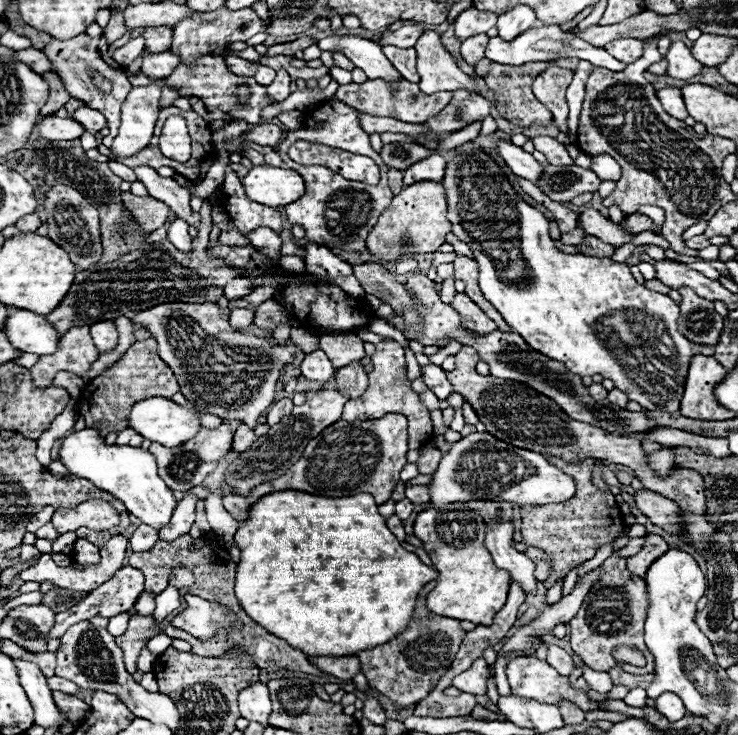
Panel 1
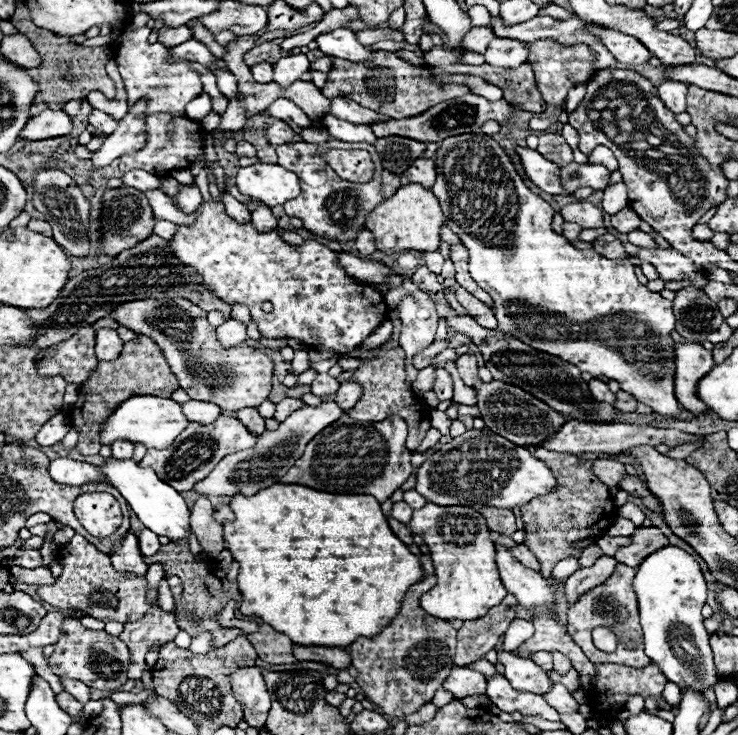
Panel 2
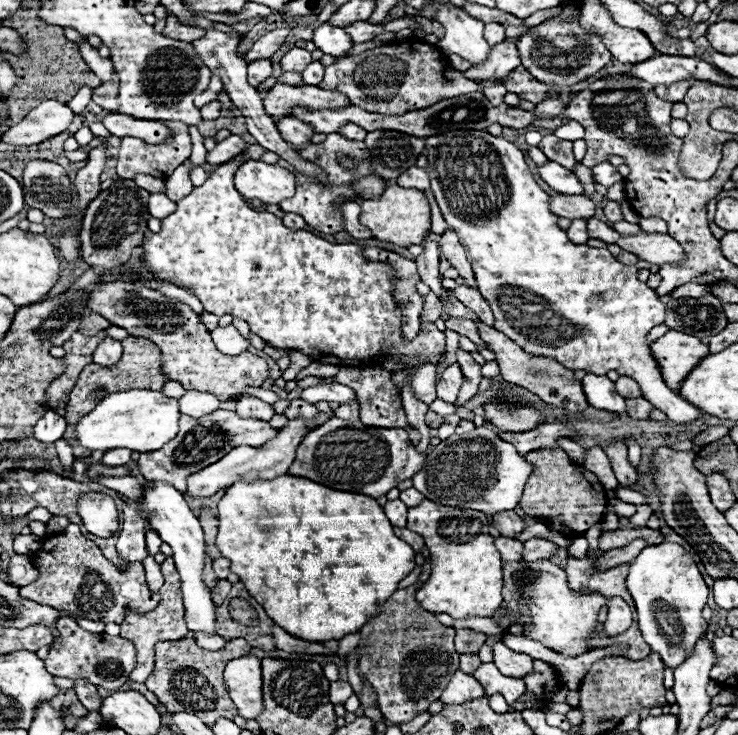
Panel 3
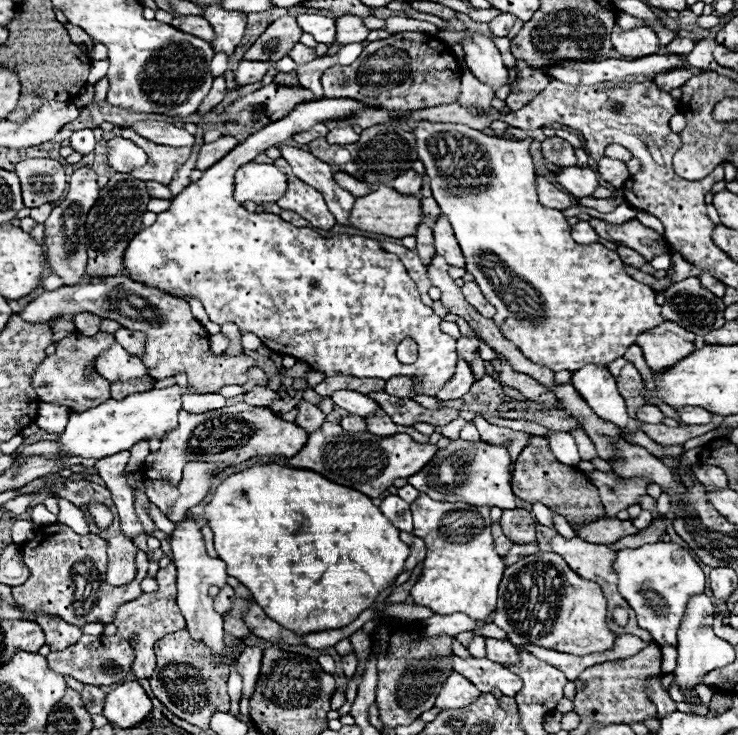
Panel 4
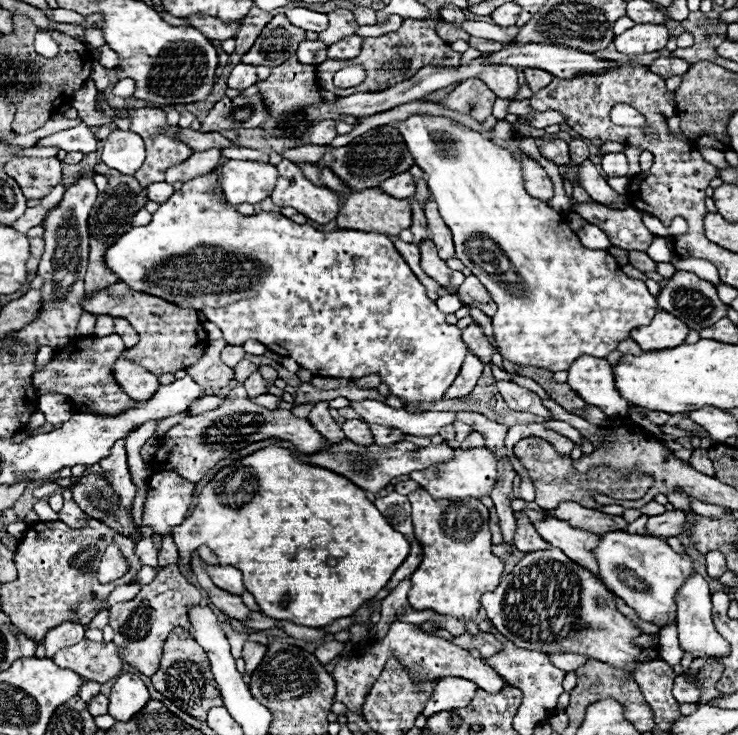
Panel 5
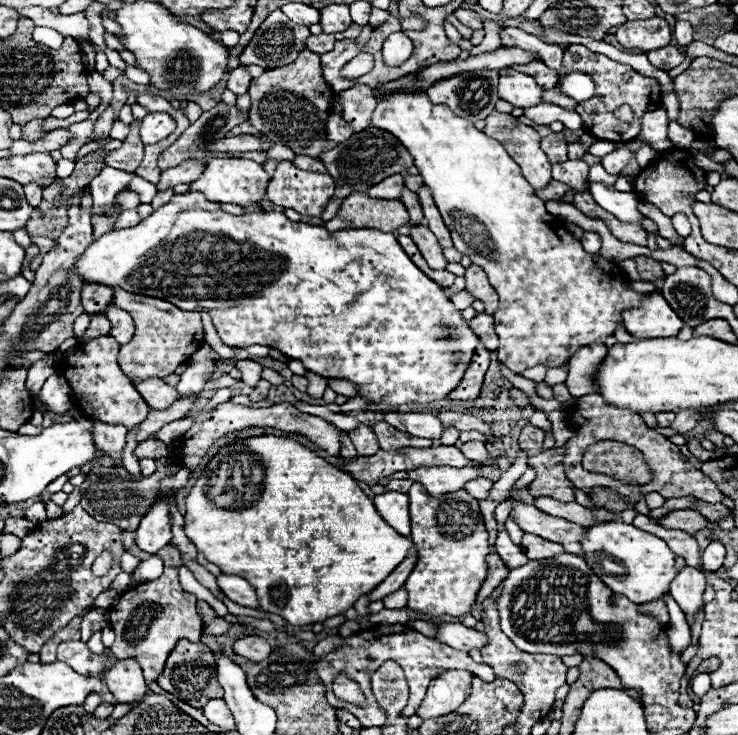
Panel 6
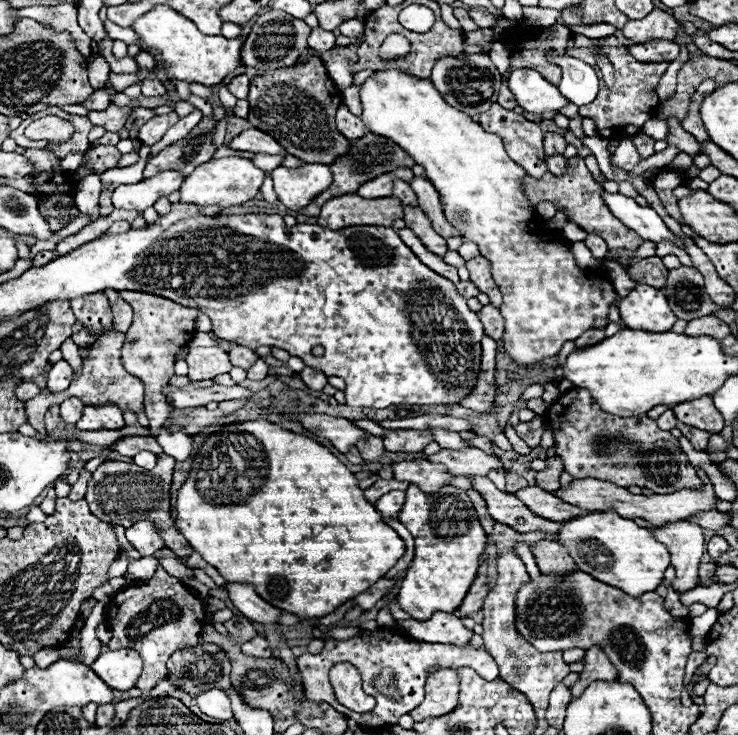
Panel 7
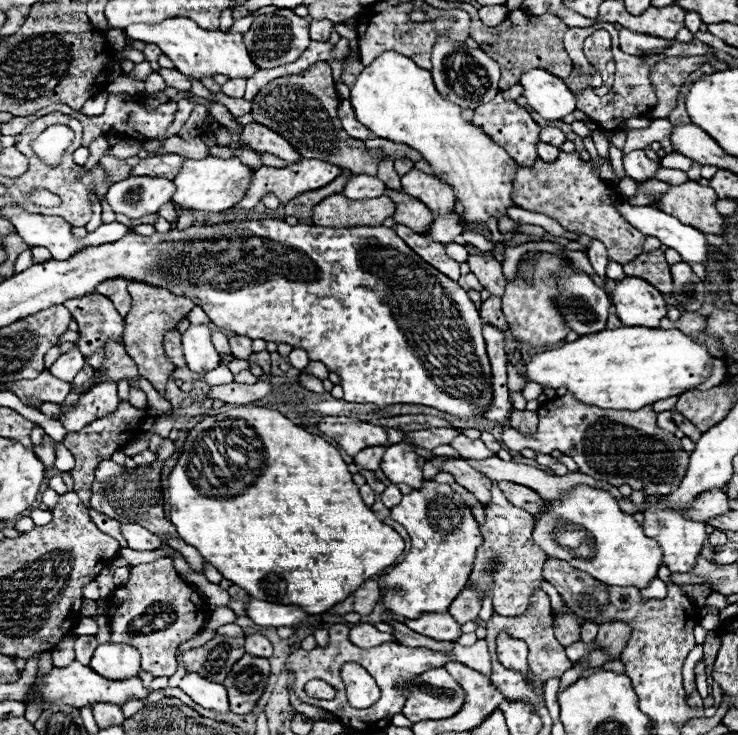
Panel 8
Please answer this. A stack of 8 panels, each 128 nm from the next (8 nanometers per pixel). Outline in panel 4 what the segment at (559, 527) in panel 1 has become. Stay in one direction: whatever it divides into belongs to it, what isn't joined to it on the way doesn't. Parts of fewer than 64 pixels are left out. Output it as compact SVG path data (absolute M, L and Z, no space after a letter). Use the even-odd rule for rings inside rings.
M540 436L530 438L528 446L522 450L522 454L516 460L514 494L528 504L538 502L538 504L548 506L552 512L562 514L570 522L570 526L582 526L584 522L600 518L596 486L592 486L586 474L580 472L578 468L558 462L550 450L548 440ZM530 542L530 544L514 544L514 546L510 548L510 552L508 552L508 556L504 558L504 562L506 562L506 566L510 566L512 562L518 562L520 558L526 558L528 554L532 556L532 554L536 554L536 552L540 552L538 542Z

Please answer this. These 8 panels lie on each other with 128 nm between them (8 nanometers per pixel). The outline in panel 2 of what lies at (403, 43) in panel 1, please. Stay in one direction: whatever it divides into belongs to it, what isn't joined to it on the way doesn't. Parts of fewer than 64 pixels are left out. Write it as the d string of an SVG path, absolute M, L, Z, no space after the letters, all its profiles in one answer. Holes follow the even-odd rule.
M368 28L362 32L356 32L356 38L364 44L376 44L382 40L392 40L392 42L404 42L404 34L400 30L392 30L392 28Z

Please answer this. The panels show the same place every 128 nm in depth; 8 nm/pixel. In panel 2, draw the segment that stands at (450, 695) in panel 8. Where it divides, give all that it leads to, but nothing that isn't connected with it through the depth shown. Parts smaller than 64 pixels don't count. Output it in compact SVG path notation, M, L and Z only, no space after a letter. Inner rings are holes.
M454 668L444 682L444 688L450 690L456 698L464 698L464 694L484 694L486 684L486 676L478 670Z

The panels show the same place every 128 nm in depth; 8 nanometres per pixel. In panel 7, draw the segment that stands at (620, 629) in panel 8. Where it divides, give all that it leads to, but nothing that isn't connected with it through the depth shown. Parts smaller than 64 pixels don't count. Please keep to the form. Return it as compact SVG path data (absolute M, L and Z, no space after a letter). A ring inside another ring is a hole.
M590 648L586 650L586 662L584 662L584 670L580 672L580 678L578 682L570 688L572 692L572 698L578 698L586 688L588 684L596 682L596 680L602 680L602 682L614 682L618 678L618 672L616 668L612 666L612 662L608 660L608 656L604 652L596 648Z

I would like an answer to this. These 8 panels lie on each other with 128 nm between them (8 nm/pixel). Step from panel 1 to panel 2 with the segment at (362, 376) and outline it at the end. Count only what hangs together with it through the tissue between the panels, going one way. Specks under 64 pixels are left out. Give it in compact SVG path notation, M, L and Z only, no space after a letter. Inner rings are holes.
M346 378L346 380L340 380L340 388L338 388L338 394L336 394L336 404L348 412L362 396L362 386L356 384L354 378Z

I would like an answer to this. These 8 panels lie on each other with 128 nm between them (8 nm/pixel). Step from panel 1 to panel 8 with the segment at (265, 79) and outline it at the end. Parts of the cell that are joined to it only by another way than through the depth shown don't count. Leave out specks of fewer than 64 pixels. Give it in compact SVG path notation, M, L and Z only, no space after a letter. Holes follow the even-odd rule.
M232 78L222 86L222 92L226 96L232 96L232 98L242 98L244 88L246 88L246 78Z

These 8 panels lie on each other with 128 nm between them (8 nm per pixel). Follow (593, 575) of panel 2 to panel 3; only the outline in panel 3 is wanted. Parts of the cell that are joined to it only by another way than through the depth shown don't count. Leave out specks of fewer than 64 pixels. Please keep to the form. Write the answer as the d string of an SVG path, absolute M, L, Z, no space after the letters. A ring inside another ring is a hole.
M634 540L632 544L628 544L628 546L624 546L624 548L616 548L616 550L604 552L604 554L596 560L594 570L604 572L604 570L616 568L616 566L628 564L628 562L632 562L632 560L636 558L636 554L640 554L642 548L644 548L644 540Z

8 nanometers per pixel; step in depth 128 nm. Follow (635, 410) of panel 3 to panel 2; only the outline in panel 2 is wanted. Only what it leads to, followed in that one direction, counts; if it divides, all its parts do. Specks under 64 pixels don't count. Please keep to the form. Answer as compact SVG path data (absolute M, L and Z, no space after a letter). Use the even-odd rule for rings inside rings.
M616 392L616 408L620 410L620 412L634 412L634 408L636 408L636 398L632 398L630 394L626 394L626 392Z

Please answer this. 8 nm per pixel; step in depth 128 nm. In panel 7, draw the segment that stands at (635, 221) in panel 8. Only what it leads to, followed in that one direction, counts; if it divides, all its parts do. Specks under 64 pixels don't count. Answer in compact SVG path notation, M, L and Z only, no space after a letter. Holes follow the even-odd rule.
M602 192L602 198L604 198L606 206L610 208L610 212L616 214L616 218L624 226L628 226L630 230L634 230L636 234L640 234L640 238L644 238L648 242L670 240L674 244L678 244L679 248L685 249L684 243L680 242L678 237L672 236L672 232L666 228L666 224L656 214L656 210L646 208L646 206L638 206L634 202L634 198L628 198L624 194Z

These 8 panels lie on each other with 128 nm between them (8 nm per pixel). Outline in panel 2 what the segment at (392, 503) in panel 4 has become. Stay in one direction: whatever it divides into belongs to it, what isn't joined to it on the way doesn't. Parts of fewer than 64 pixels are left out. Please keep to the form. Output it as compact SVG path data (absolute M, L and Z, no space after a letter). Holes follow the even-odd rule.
M396 502L394 504L394 508L392 508L392 518L396 518L398 522L404 522L404 524L408 524L410 522L410 518L412 518L412 508L406 504L406 502Z

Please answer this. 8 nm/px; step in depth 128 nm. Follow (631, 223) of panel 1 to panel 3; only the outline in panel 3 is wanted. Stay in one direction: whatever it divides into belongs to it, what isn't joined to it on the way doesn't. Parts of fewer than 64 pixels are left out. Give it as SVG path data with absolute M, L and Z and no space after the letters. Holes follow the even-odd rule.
M608 202L608 204L604 206L604 214L606 214L606 218L608 218L610 222L620 222L620 220L624 220L618 202Z

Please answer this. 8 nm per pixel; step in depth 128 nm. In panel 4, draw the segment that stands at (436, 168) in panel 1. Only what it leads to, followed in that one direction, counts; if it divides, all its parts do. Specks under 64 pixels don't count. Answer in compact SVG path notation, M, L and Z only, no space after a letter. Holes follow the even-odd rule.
M408 170L408 174L402 174L400 178L396 178L396 182L392 182L394 188L400 194L416 194L422 188L422 176L416 174L414 170Z

